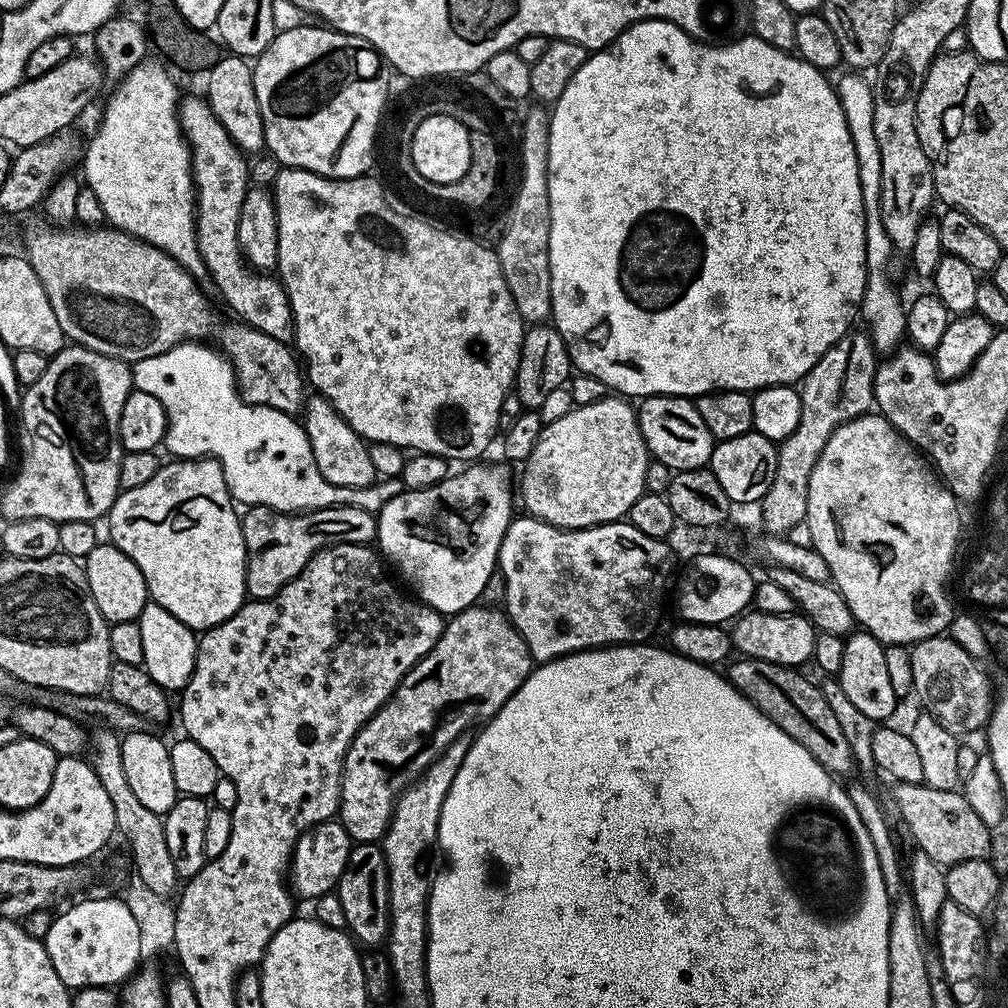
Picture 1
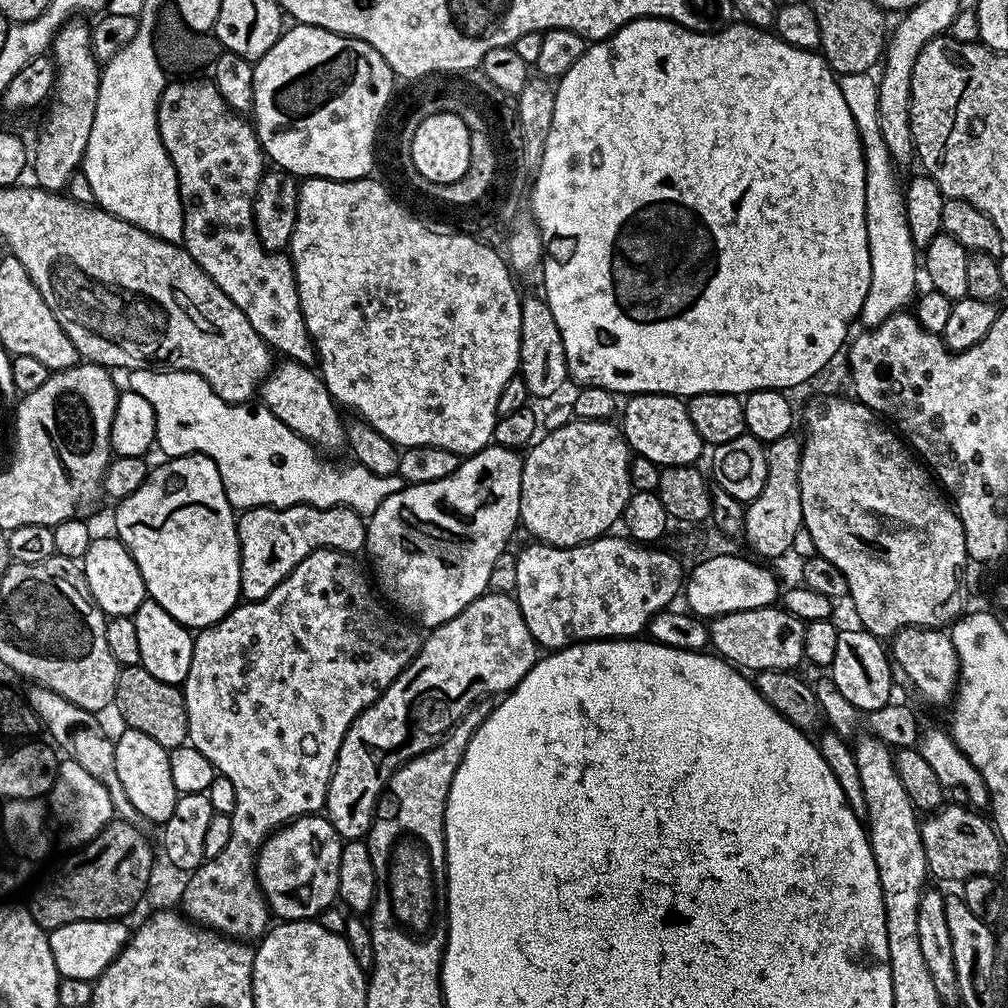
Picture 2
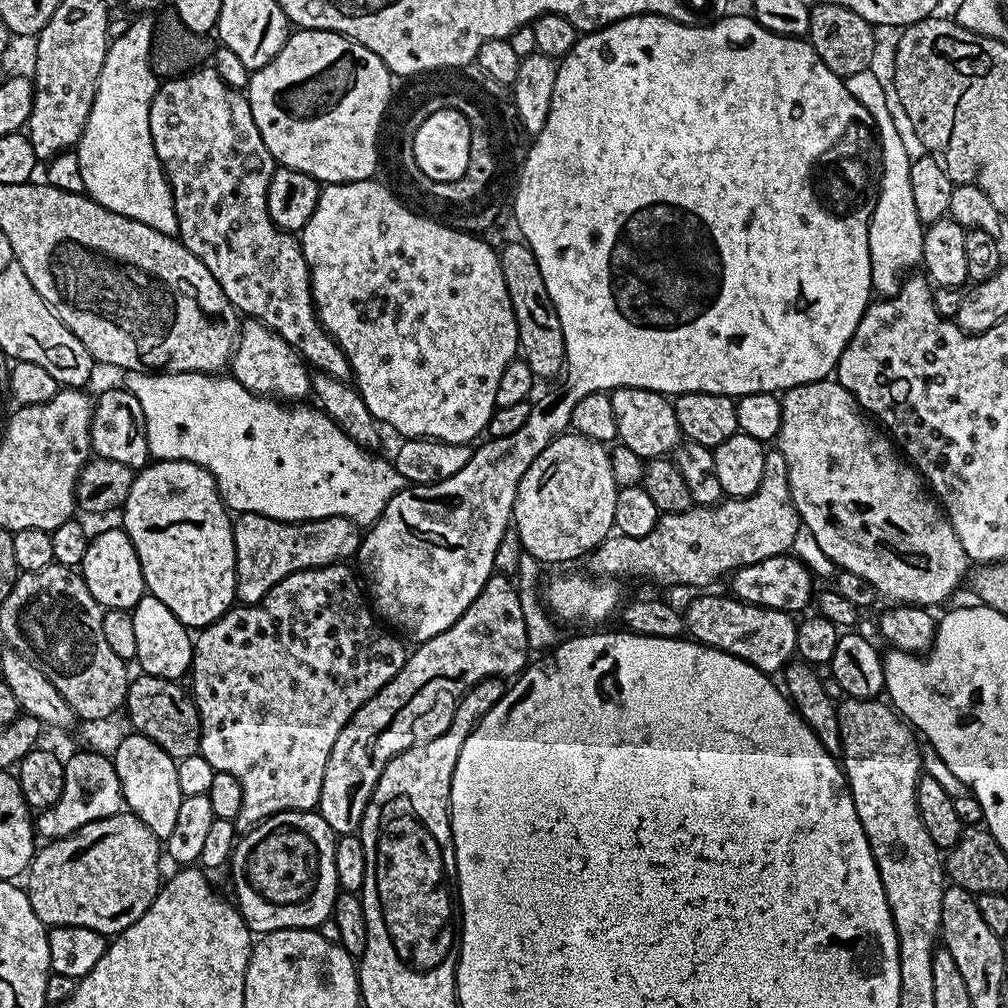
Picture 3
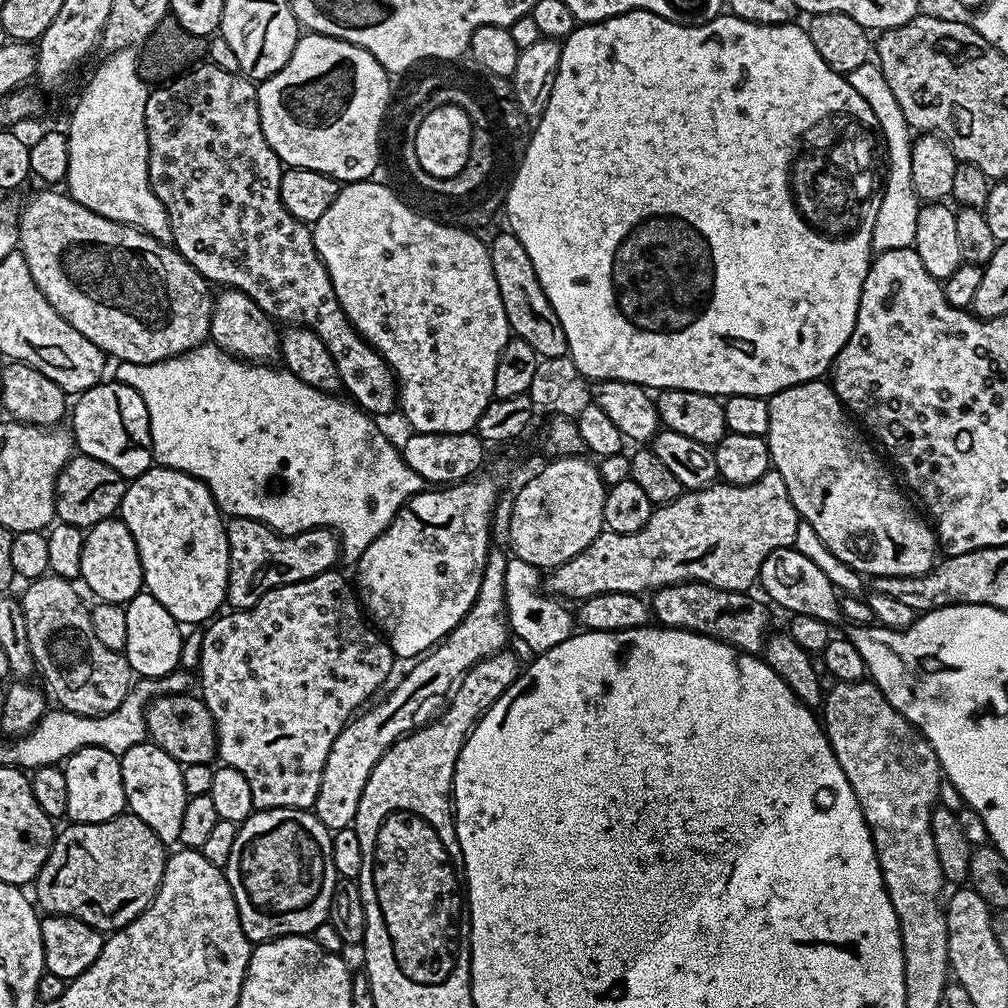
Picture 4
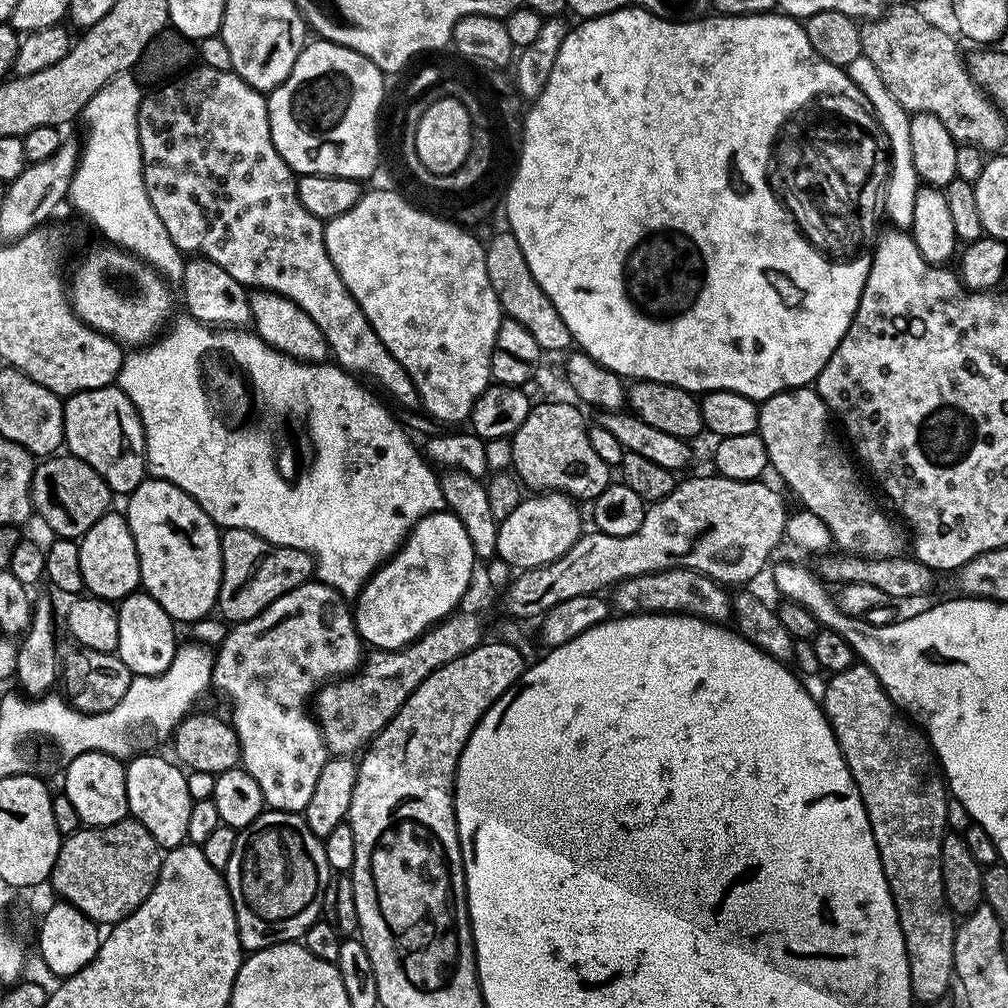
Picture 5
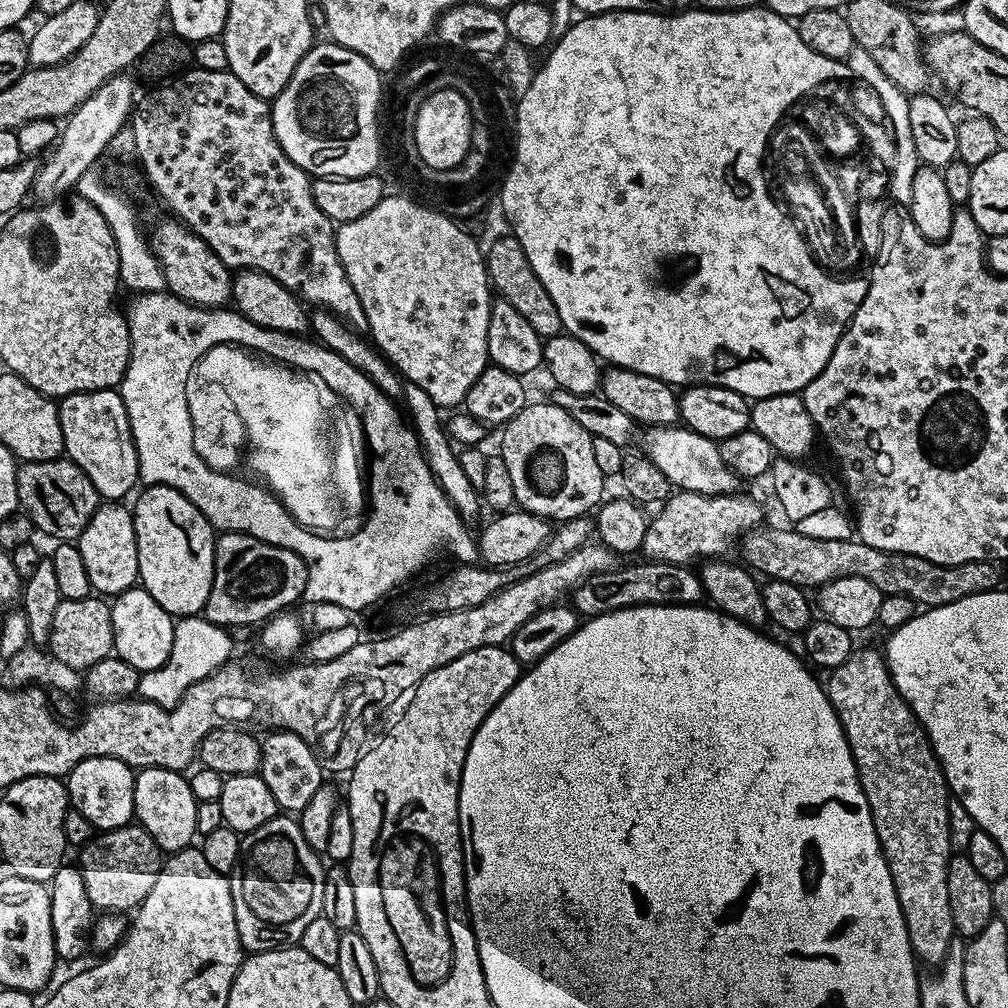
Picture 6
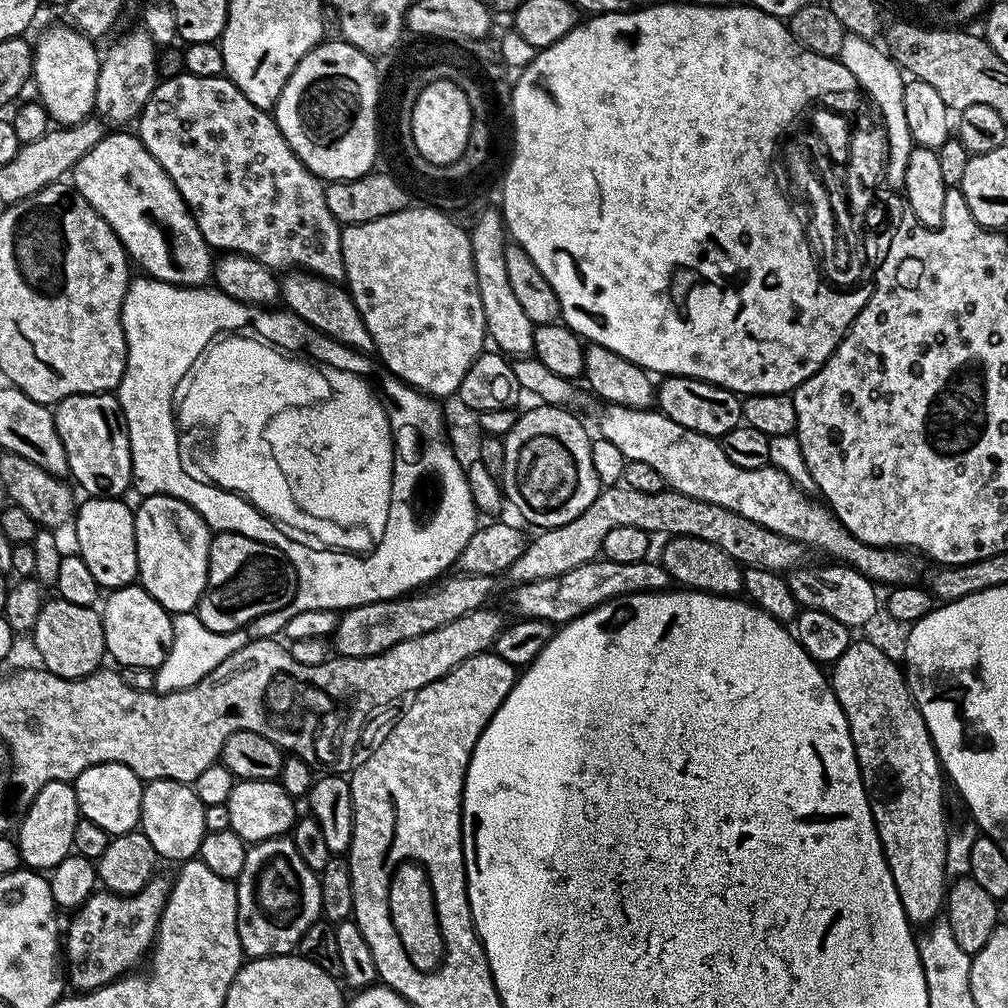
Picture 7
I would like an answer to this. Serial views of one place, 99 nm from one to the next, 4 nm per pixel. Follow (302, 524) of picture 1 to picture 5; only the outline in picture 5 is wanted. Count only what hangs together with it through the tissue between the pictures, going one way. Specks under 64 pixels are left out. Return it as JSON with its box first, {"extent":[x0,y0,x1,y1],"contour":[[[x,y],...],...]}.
{"extent":[218,529,314,622],"contour":[[[223,529],[220,537],[220,557],[224,565],[220,571],[220,599],[218,612],[228,622],[254,618],[270,602],[282,598],[290,590],[309,583],[314,576],[314,561],[309,552],[293,548],[278,548],[250,530]]]}

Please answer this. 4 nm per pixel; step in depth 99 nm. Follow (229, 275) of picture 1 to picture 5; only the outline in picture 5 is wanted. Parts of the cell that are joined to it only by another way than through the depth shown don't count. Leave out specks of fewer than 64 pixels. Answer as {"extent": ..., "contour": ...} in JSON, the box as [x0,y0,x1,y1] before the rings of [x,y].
{"extent":[138,66,421,409],"contour":[[[203,66],[193,67],[149,92],[152,93],[149,96],[147,93],[141,99],[140,109],[138,110],[138,142],[142,150],[142,162],[144,163],[144,185],[146,186],[146,194],[150,198],[150,206],[154,206],[154,214],[158,214],[158,218],[162,218],[162,226],[166,226],[170,238],[174,238],[174,246],[178,246],[178,250],[182,253],[199,254],[203,259],[222,266],[222,270],[226,270],[226,274],[230,274],[230,278],[234,278],[249,290],[277,292],[286,298],[290,298],[290,302],[302,306],[302,310],[306,310],[306,314],[310,314],[310,318],[314,318],[318,330],[322,330],[322,334],[326,334],[331,359],[339,367],[343,368],[345,372],[353,373],[360,378],[369,376],[378,387],[385,388],[392,395],[394,403],[401,404],[401,409],[419,409],[421,407],[420,395],[414,386],[414,378],[410,378],[410,374],[406,374],[406,366],[402,366],[402,362],[398,362],[398,358],[394,358],[394,354],[390,354],[390,350],[386,350],[386,342],[382,342],[382,338],[378,338],[374,326],[370,326],[366,314],[362,314],[362,306],[358,306],[358,302],[352,297],[350,290],[346,290],[346,282],[342,282],[338,270],[334,270],[334,262],[330,262],[330,258],[326,254],[325,221],[319,220],[314,214],[310,214],[310,210],[306,210],[306,206],[302,206],[302,202],[298,198],[296,193],[297,173],[293,172],[292,167],[282,158],[282,154],[278,154],[278,150],[272,141],[268,102],[265,93],[259,92],[257,88],[250,87],[234,71],[214,70]]]}

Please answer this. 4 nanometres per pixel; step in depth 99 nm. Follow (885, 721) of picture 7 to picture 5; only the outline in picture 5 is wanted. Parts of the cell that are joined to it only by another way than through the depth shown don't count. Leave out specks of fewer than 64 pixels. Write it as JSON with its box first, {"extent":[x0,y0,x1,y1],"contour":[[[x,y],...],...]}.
{"extent":[822,662,957,1004],"contour":[[[854,662],[846,670],[833,672],[827,677],[828,685],[824,688],[824,700],[822,696],[822,707],[824,715],[828,717],[828,724],[832,727],[832,733],[836,736],[836,741],[840,747],[840,753],[844,755],[844,761],[848,764],[850,774],[860,791],[862,802],[866,806],[866,814],[870,822],[870,830],[874,834],[874,842],[878,846],[878,854],[882,862],[882,870],[886,874],[886,882],[890,886],[890,894],[894,898],[896,913],[902,926],[902,934],[906,942],[906,954],[908,955],[908,965],[910,966],[910,986],[912,987],[913,1001],[924,1004],[932,1004],[935,1000],[940,1000],[948,992],[948,987],[953,987],[954,973],[954,938],[956,937],[957,921],[953,913],[949,911],[944,902],[944,883],[942,882],[942,842],[948,828],[946,818],[946,806],[950,799],[949,789],[946,787],[944,773],[936,759],[936,753],[932,751],[932,745],[928,742],[928,737],[905,713],[901,712],[892,699],[886,694],[882,682],[878,682],[878,674],[874,674],[872,668],[865,664]]]}

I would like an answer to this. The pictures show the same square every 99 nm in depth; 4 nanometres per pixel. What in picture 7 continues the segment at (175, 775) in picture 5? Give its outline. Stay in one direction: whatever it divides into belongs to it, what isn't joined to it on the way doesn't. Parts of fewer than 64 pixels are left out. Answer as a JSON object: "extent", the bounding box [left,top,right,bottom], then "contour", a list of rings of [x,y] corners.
{"extent":[139,780,206,861],"contour":[[[173,780],[147,781],[142,794],[139,831],[144,832],[146,838],[150,838],[150,846],[154,846],[156,855],[161,861],[191,860],[199,853],[200,843],[206,831],[204,826],[205,807],[192,784],[183,784]]]}

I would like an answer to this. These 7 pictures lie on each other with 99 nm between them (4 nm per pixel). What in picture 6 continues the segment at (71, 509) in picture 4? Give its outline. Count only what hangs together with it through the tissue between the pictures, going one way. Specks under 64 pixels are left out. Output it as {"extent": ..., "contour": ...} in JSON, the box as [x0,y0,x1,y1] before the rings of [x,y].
{"extent":[16,458,102,542],"contour":[[[67,458],[21,463],[16,470],[16,485],[20,508],[39,531],[41,528],[46,535],[53,536],[56,542],[79,541],[82,530],[86,530],[88,519],[102,503],[94,482],[90,482],[83,470]]]}

